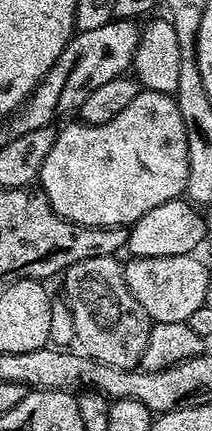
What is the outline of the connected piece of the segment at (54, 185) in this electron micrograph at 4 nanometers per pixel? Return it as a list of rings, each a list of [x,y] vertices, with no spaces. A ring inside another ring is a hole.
[[[140,90],[137,98],[133,98],[133,102],[129,102],[129,106],[125,106],[125,110],[121,110],[121,114],[117,114],[117,118],[109,118],[109,122],[105,122],[104,124],[74,123],[65,125],[63,129],[60,127],[56,131],[55,141],[49,150],[49,155],[41,166],[37,181],[43,195],[47,197],[47,200],[53,206],[53,210],[62,220],[79,224],[82,228],[121,228],[136,224],[141,217],[149,214],[149,210],[153,210],[153,206],[161,206],[161,202],[178,200],[186,193],[189,166],[187,165],[185,126],[181,122],[181,110],[177,106],[174,95]]]

